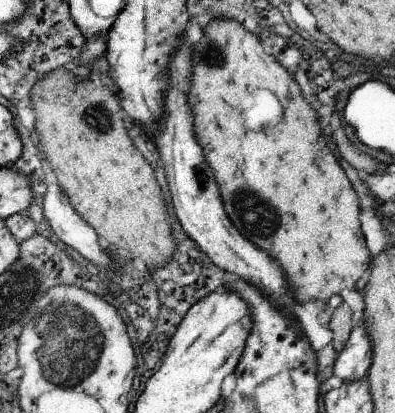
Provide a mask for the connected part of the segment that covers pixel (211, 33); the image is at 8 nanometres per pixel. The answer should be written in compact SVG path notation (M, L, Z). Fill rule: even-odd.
M228 17L212 19L210 25L204 25L202 39L190 45L190 57L194 67L190 69L192 79L186 101L190 101L194 117L194 135L198 145L202 145L202 153L206 153L208 167L218 177L218 189L222 189L222 201L226 201L232 225L238 225L238 233L246 233L254 245L264 251L270 249L278 257L286 277L298 289L298 297L294 295L298 305L328 301L342 289L354 291L356 281L370 265L370 253L358 225L358 199L338 161L328 151L316 113L302 99L294 79L272 55L264 53L256 35L240 21Z

